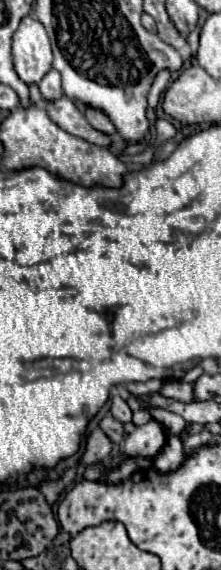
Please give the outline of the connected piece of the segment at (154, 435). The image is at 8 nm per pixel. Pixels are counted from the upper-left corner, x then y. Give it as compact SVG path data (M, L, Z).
M150 419L146 425L136 427L136 431L128 435L122 453L134 455L134 457L140 455L144 459L154 459L164 447L166 439L168 439L168 433L164 431L164 427L160 427L158 421Z

